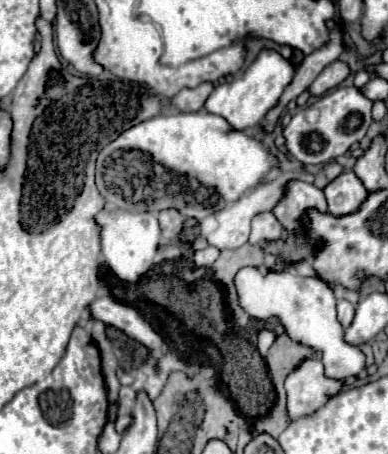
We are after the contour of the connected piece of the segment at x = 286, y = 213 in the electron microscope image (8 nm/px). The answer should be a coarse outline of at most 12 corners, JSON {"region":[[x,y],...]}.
{"region":[[293,179],[273,215],[295,233],[307,207],[327,211],[325,195],[313,183]]}

